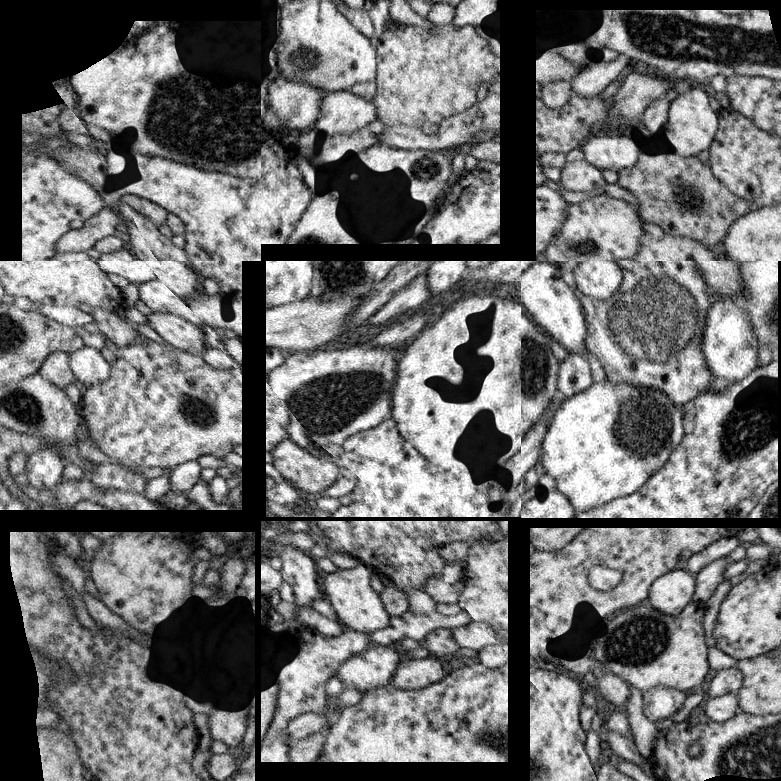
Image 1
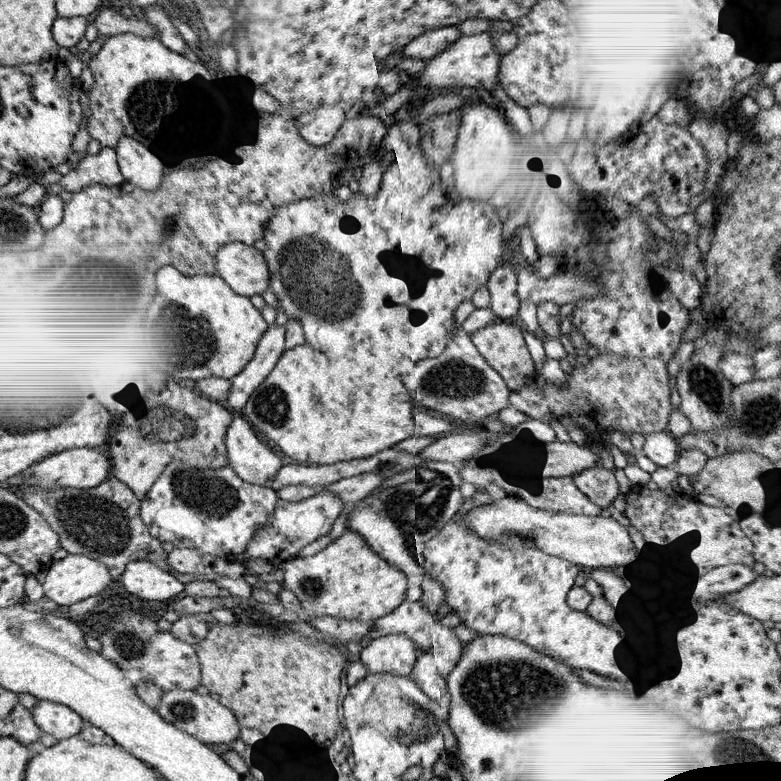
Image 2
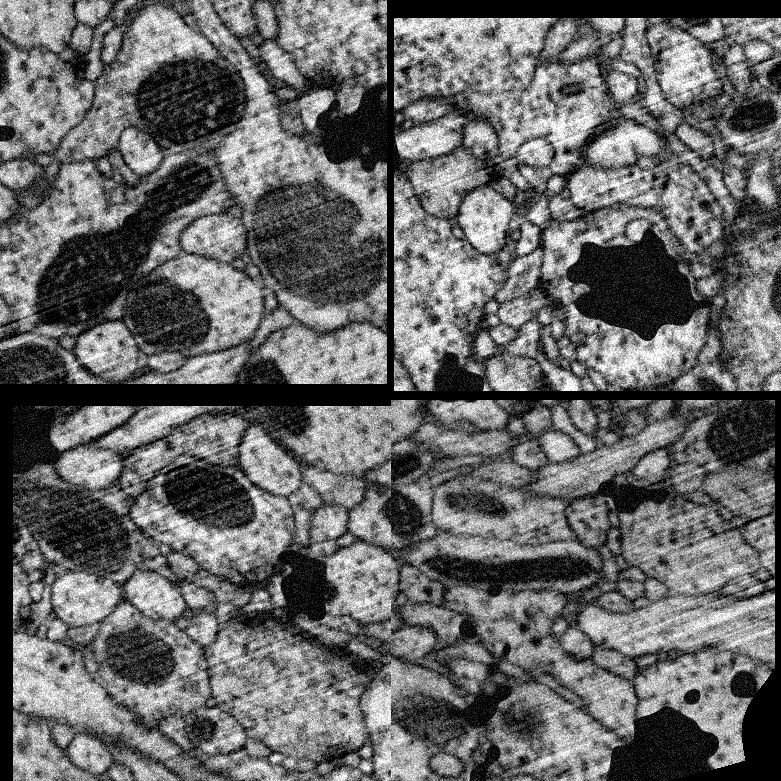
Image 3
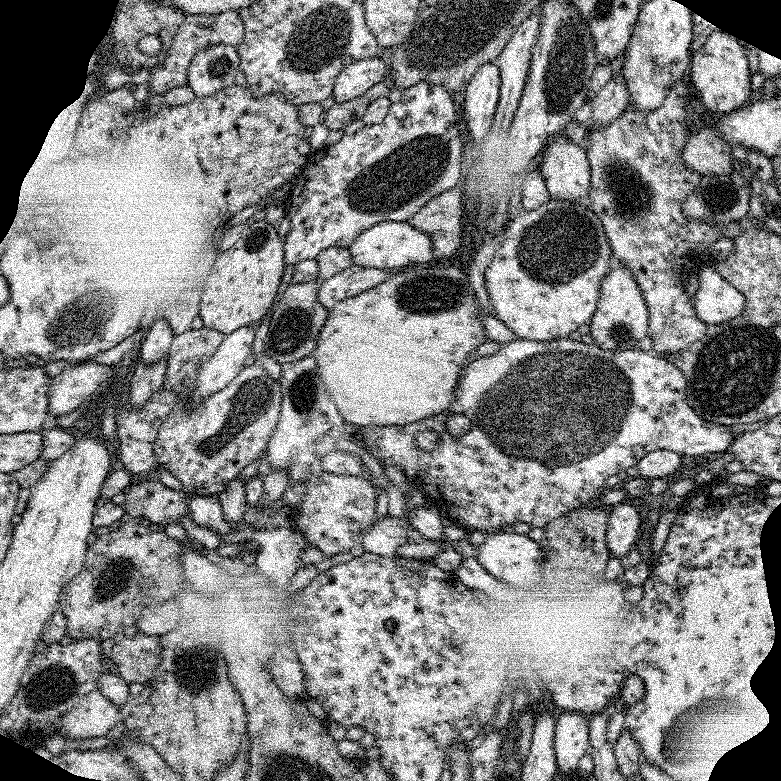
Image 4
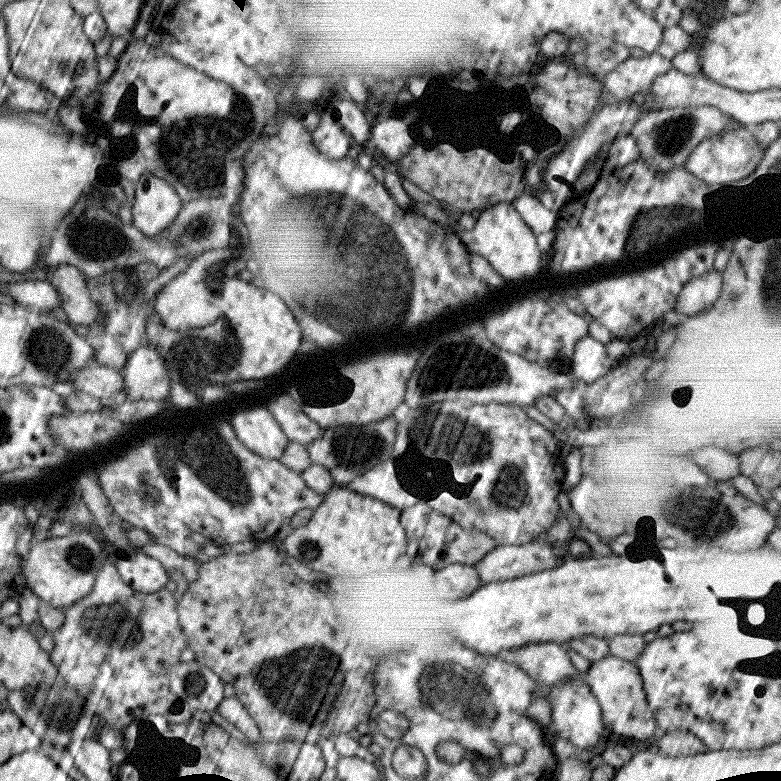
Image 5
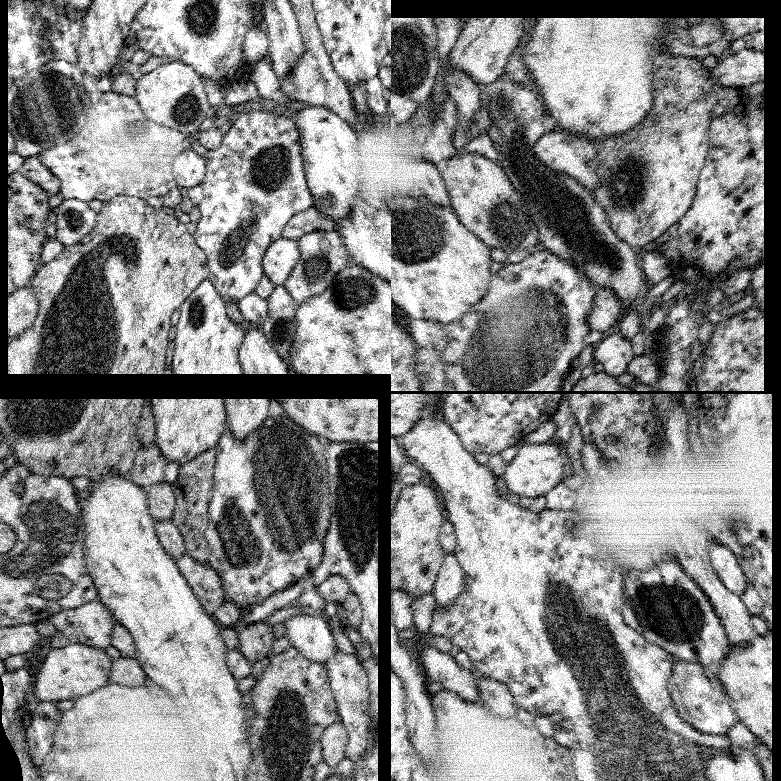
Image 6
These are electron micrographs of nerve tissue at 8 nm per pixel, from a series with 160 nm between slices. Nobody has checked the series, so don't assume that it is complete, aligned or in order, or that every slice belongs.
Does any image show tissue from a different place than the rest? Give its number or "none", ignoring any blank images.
none

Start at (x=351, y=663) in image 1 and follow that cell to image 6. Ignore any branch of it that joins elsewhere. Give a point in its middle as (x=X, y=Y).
(x=615, y=351)

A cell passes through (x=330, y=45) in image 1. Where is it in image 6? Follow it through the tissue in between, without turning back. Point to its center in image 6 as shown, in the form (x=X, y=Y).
(x=42, y=577)

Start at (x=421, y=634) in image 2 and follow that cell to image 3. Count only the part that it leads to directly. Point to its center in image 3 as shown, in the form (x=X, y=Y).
(x=447, y=627)

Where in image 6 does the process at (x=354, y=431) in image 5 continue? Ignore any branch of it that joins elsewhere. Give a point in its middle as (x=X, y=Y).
(x=278, y=326)

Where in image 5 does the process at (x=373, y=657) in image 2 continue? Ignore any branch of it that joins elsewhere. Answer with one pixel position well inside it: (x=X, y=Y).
(x=452, y=582)

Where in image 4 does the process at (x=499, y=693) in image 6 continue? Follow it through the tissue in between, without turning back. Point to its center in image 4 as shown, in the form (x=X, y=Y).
(x=285, y=668)

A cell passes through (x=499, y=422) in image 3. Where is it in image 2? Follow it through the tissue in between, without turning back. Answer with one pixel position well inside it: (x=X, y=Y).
(x=460, y=386)

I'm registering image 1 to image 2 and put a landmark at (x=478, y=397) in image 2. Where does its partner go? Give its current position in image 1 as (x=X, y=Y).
(x=296, y=391)

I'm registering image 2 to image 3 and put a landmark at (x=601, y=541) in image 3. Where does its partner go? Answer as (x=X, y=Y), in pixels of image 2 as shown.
(x=612, y=517)

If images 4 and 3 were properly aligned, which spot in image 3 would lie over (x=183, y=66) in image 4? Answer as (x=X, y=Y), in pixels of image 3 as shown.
(x=229, y=758)

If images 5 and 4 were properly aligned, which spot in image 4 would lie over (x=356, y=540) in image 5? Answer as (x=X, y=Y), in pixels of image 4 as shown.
(x=234, y=285)

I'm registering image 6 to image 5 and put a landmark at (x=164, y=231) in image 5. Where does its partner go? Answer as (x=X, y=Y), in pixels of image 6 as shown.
(x=542, y=166)

